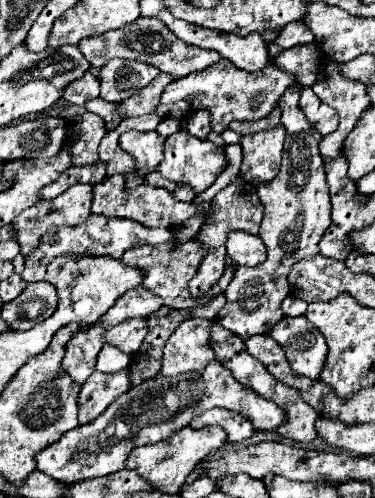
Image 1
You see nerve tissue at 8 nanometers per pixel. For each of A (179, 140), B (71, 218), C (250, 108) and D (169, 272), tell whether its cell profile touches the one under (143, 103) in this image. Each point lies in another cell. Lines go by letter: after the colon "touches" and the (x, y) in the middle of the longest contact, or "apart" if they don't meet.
A: apart
B: apart
C: touches (161, 93)
D: apart

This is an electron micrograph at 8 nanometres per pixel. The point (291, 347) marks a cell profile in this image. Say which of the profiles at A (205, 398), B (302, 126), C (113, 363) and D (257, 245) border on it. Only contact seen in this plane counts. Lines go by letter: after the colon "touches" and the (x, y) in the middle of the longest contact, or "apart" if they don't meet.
A: apart
B: touches (276, 323)
C: apart
D: apart

